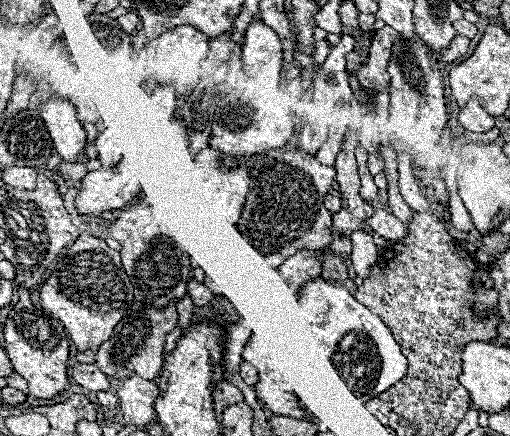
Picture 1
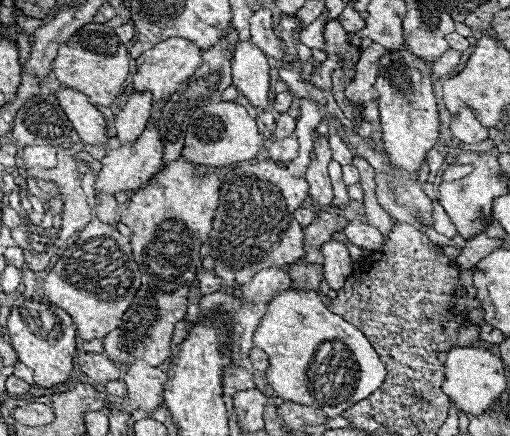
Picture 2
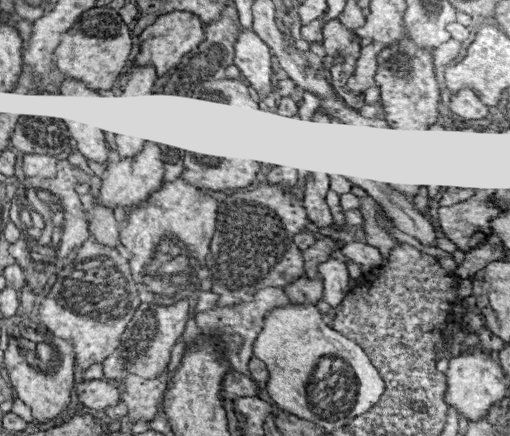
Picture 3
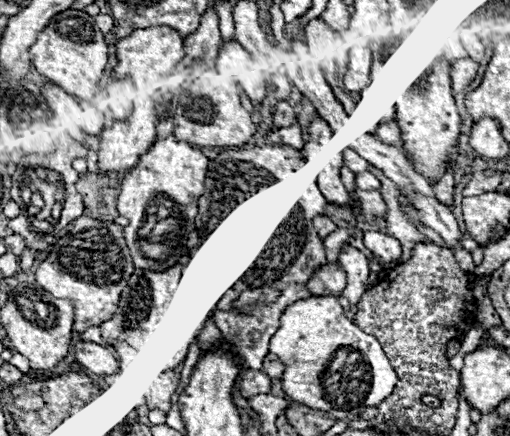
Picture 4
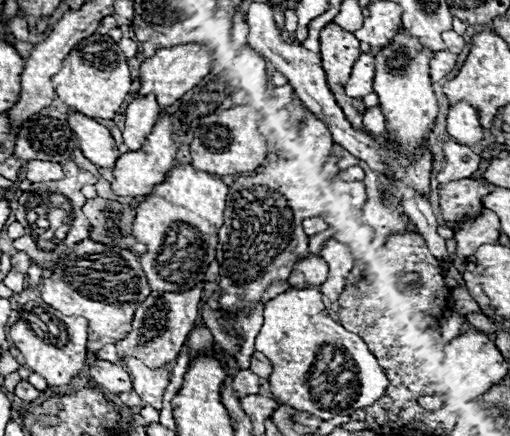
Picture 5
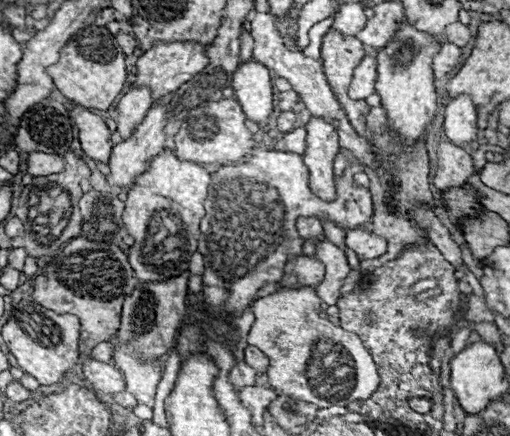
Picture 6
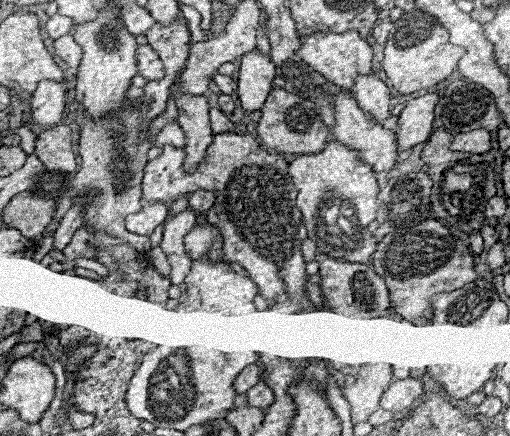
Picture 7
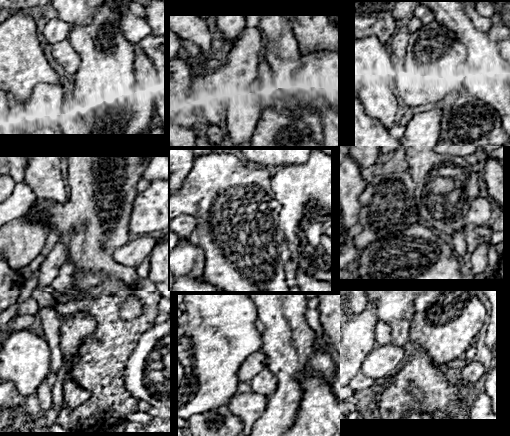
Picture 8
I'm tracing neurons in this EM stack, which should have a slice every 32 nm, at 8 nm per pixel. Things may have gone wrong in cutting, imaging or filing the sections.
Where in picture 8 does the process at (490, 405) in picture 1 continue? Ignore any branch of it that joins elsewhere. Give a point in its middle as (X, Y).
(23, 359)

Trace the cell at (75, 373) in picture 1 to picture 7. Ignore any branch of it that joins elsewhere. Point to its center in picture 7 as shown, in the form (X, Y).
(397, 397)

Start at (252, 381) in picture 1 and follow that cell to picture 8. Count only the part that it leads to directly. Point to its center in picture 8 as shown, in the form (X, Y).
(253, 364)

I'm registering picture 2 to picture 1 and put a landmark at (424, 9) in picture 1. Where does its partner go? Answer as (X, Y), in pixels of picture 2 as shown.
(414, 23)

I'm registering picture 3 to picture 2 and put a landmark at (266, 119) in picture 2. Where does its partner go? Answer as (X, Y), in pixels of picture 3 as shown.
(267, 100)

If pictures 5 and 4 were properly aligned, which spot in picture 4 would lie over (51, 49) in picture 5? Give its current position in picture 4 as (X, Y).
(28, 21)

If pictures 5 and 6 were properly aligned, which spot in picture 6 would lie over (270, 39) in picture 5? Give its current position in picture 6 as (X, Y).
(272, 48)

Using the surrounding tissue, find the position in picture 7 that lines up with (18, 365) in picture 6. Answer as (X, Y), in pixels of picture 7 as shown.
(488, 379)

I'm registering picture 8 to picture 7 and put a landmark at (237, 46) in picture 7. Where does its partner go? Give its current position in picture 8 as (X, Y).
(238, 75)

